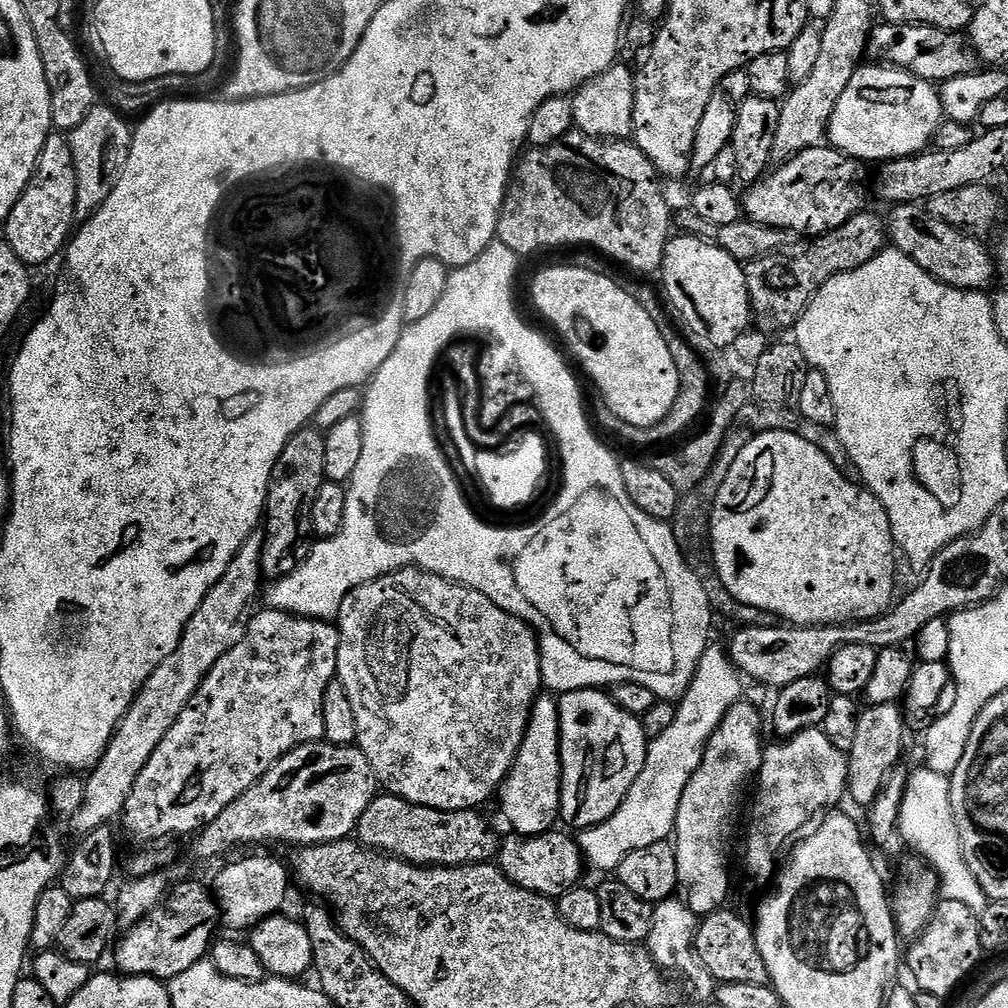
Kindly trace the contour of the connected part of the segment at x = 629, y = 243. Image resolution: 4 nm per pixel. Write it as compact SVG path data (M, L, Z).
M573 130L563 136L559 144L532 148L519 157L500 207L496 240L510 246L510 250L521 257L543 248L585 244L588 248L605 252L610 259L636 272L659 273L664 267L664 251L674 228L674 212L668 209L668 200L660 193L659 182L655 166L635 143L598 140L595 136Z

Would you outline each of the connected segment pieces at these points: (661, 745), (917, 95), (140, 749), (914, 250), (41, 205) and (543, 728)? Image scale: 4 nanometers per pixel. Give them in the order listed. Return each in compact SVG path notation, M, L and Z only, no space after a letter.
M716 642L709 643L708 649L698 662L698 670L692 675L686 694L675 705L674 722L662 734L650 740L642 774L634 778L630 794L622 798L622 806L606 818L606 822L585 828L579 833L578 843L584 859L604 874L615 873L616 868L634 850L654 846L654 842L668 840L675 833L678 818L678 802L686 790L686 782L704 761L704 751L722 718L735 704L745 699L745 677L732 663L729 649Z
M880 62L869 65L869 68L857 68L854 78L850 78L850 86L842 90L842 98L838 98L838 106L834 106L834 114L828 123L827 143L861 162L904 160L925 151L933 143L942 119L939 91L929 81L921 80L919 76L914 76L903 68L885 66Z
M257 530L242 542L238 554L226 566L226 574L218 578L218 582L206 594L202 606L190 618L182 638L178 642L178 650L150 674L142 690L134 698L132 708L120 719L120 725L108 743L108 749L96 763L95 768L87 773L84 780L85 796L81 809L78 810L74 825L77 833L83 834L90 830L98 830L123 813L126 798L130 798L130 790L134 782L138 782L138 774L146 766L150 754L158 750L158 742L166 738L170 726L178 722L178 714L186 710L186 702L200 688L200 683L210 674L214 662L222 658L246 634L248 624L254 615L252 603L260 592L262 573L262 550L264 549L263 531Z
M897 204L891 209L892 212L886 216L886 236L891 247L897 252L906 254L926 274L930 274L938 282L946 286L960 288L964 292L984 292L992 284L992 279L997 279L998 265L993 253L983 248L981 241L974 236L967 236L964 232L959 232L954 226L942 222L938 217L932 215L927 207L920 204Z
M53 134L46 138L46 146L42 146L42 154L36 159L36 172L22 198L18 198L14 210L10 210L8 219L3 221L3 239L22 263L29 266L44 264L56 255L57 259L65 251L77 220L74 158L67 135Z
M541 694L532 703L532 713L526 726L526 734L522 738L522 746L518 750L516 760L504 783L500 785L498 801L506 819L512 823L511 831L525 838L540 836L544 832L553 831L560 820L560 705L552 694Z

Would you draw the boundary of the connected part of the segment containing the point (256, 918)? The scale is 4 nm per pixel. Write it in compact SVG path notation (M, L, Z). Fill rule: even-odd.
M248 856L245 858L245 860L240 860L237 862L237 864L228 864L225 866L224 869L221 870L220 873L217 874L216 876L216 888L215 888L215 884L214 884L214 895L216 898L216 903L219 904L220 906L220 911L222 913L222 924L223 927L228 927L230 931L229 933L232 934L240 934L240 933L236 933L236 932L244 932L247 933L249 930L254 929L258 926L258 922L262 922L264 919L267 918L267 916L275 916L277 915L277 913L279 913L281 911L280 908L283 906L284 903L287 902L288 900L288 880L289 880L289 884L290 884L290 868L289 865L287 863L284 864L282 861L280 860L275 860L274 857L272 856Z

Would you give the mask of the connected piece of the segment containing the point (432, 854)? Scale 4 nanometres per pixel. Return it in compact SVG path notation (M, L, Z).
M391 794L377 795L362 814L355 835L365 848L396 856L430 868L460 868L463 864L487 864L498 856L498 836L479 811L423 808Z

